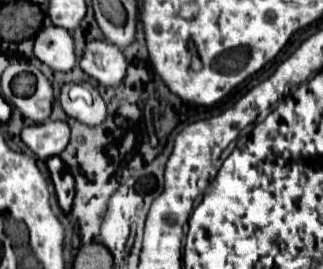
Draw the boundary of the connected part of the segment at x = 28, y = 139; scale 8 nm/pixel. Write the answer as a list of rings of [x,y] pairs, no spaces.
[[[46,120],[42,124],[32,124],[22,130],[22,142],[40,158],[48,160],[52,156],[58,156],[70,140],[70,128],[66,122],[54,122]]]

